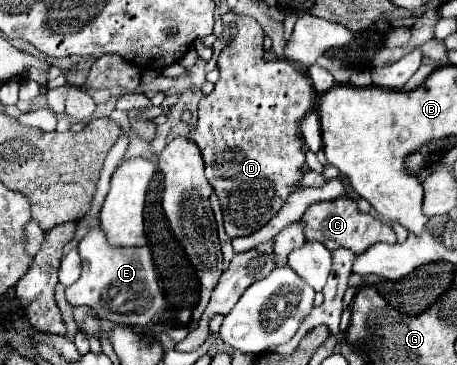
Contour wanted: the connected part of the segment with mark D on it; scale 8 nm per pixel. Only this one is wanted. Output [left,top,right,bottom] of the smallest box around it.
[188,17,312,237]

